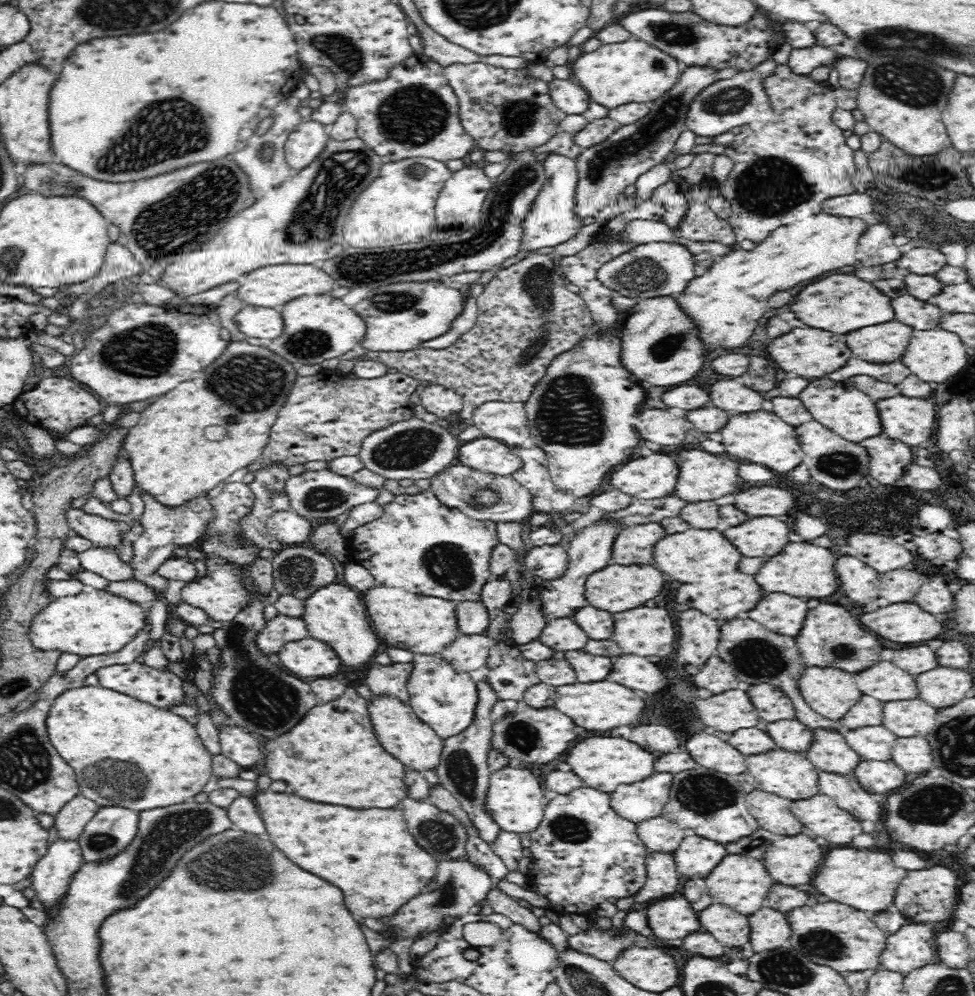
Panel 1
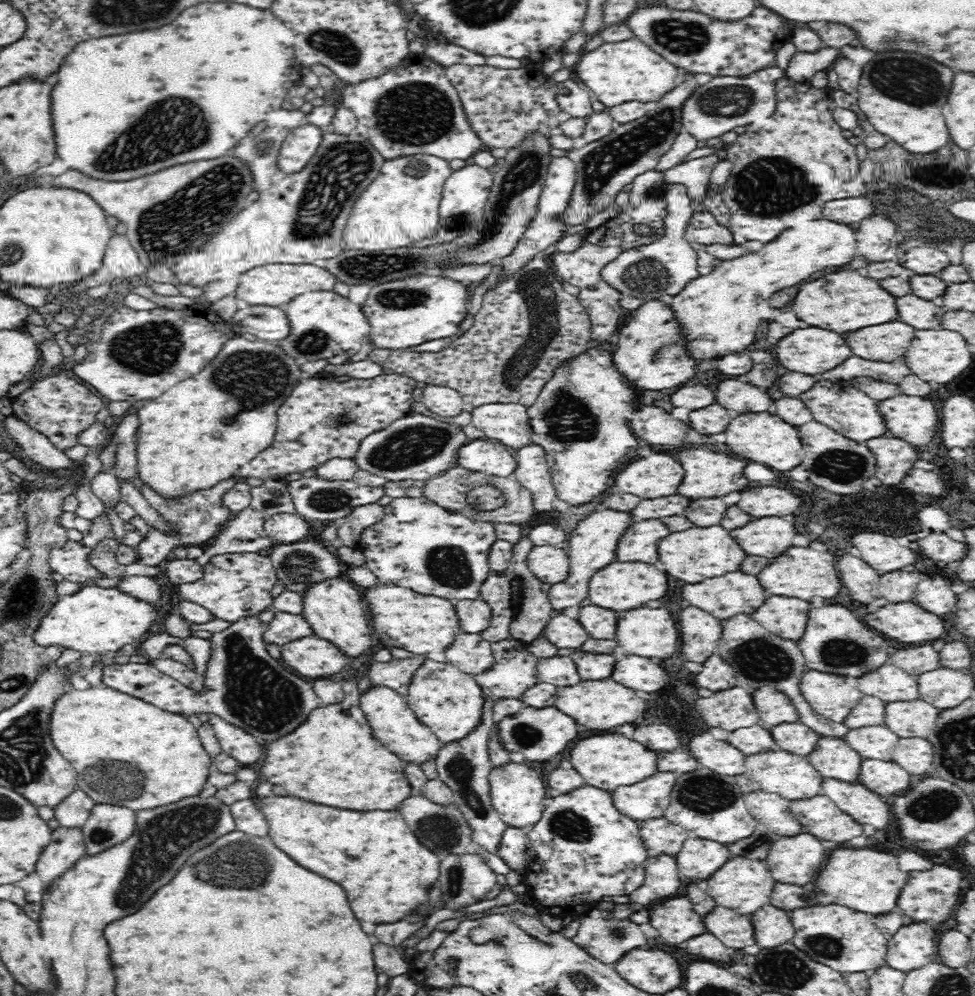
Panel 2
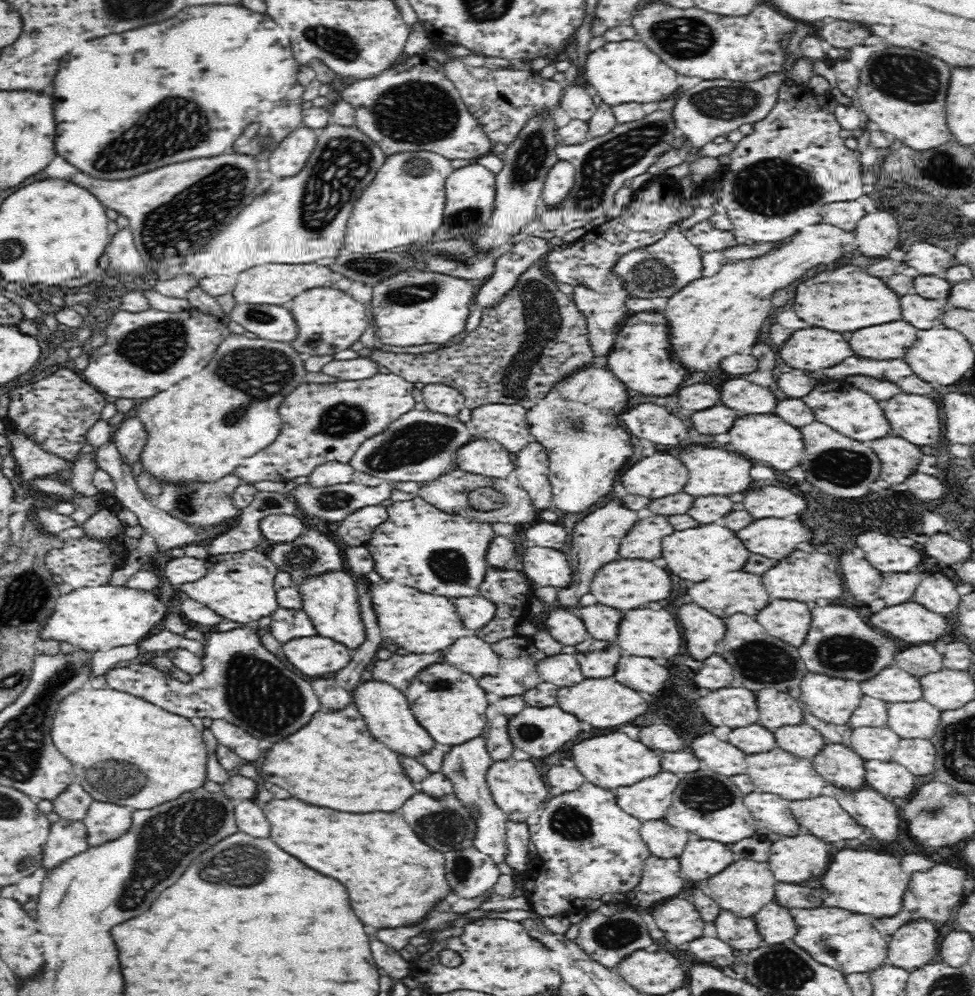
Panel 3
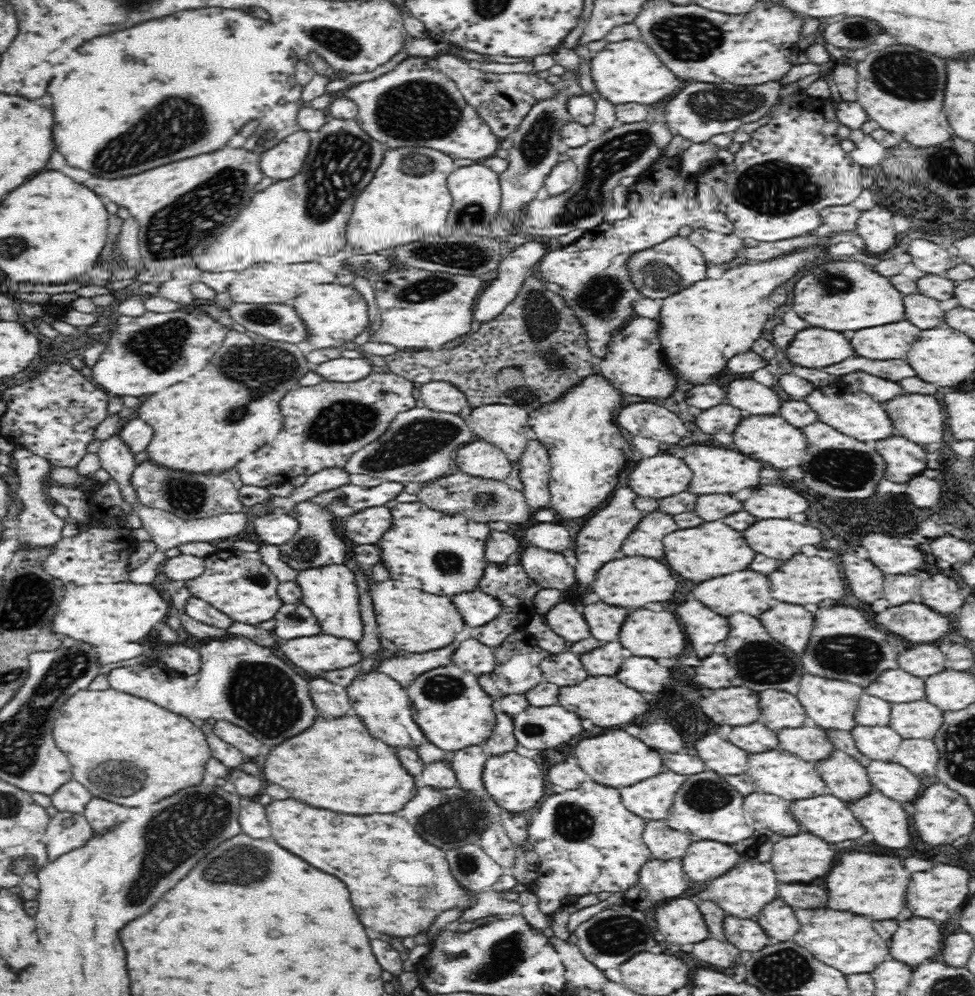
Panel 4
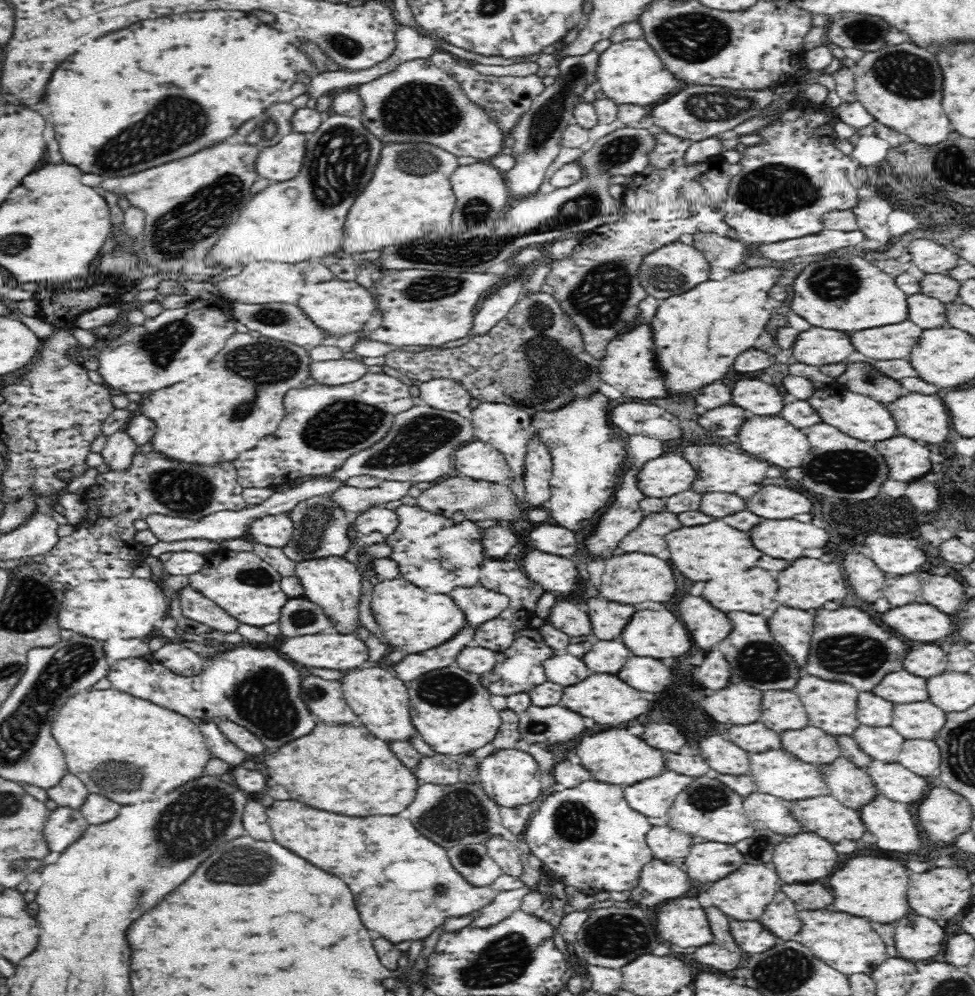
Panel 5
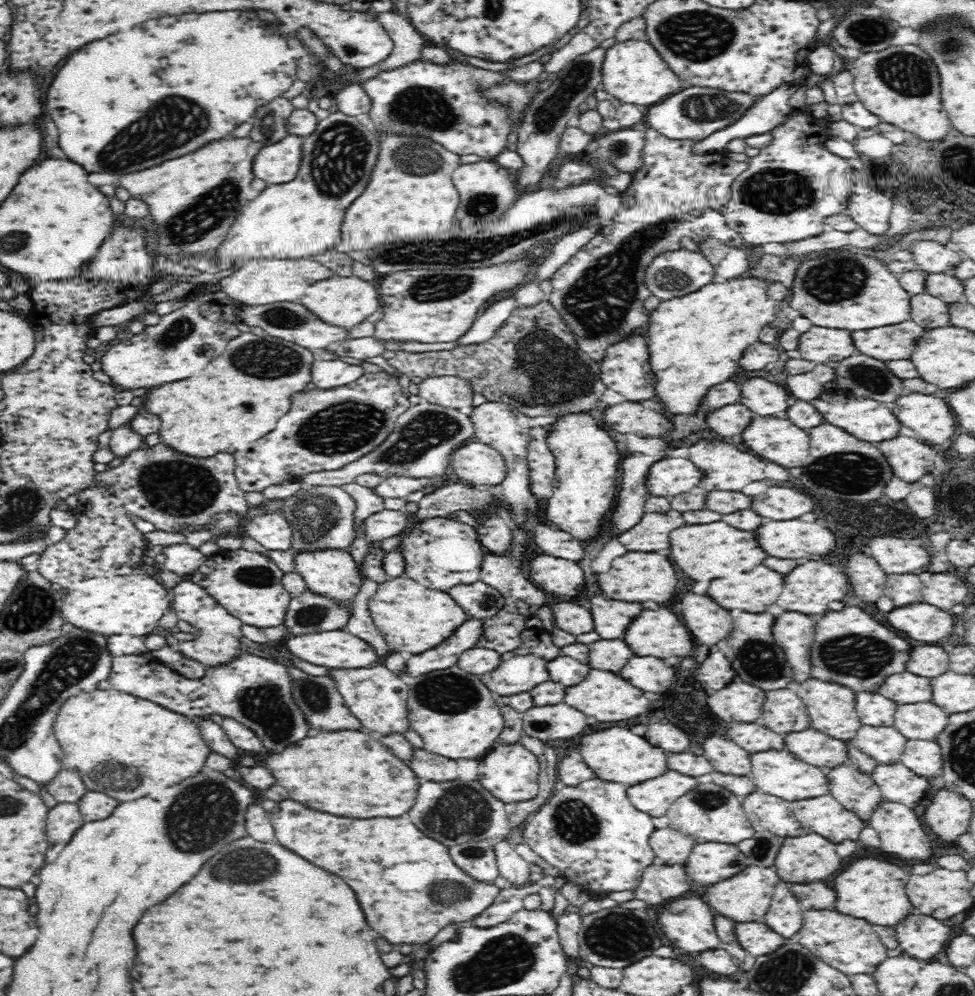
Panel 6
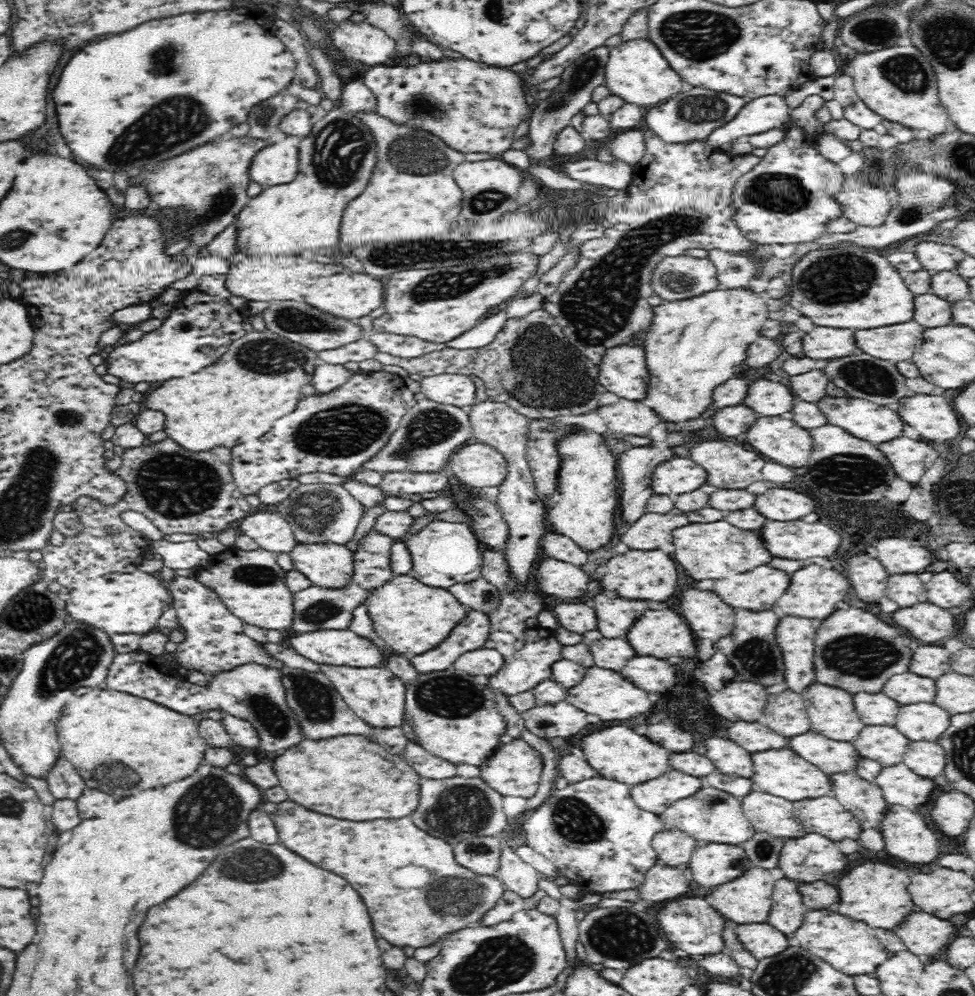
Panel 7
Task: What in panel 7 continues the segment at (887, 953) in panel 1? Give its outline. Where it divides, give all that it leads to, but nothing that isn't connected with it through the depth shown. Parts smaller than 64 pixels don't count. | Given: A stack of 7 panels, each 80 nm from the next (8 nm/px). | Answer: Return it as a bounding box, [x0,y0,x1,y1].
[894,912,954,956]

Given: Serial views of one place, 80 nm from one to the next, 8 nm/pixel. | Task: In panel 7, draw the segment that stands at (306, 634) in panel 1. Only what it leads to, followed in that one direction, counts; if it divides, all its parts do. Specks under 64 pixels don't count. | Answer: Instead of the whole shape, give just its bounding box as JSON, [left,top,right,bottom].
[292,529,397,633]

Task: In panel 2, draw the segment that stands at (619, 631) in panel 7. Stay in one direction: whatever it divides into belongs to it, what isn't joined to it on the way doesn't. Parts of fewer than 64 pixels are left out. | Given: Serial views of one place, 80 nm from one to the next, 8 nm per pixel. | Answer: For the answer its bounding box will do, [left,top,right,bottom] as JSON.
[578,606,618,640]

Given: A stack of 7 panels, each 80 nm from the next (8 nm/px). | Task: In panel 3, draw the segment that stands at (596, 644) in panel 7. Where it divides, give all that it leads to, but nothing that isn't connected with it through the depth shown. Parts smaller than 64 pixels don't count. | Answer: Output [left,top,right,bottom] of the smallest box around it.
[574,644,622,678]

